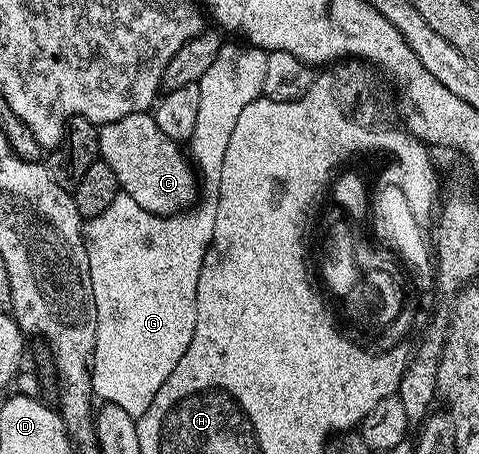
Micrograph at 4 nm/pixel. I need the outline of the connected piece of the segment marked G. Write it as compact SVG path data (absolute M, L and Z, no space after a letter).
M121 192L116 196L116 200L112 200L112 204L108 204L108 208L104 208L104 212L100 212L100 216L89 219L85 223L82 239L86 241L88 272L92 276L92 296L96 300L96 316L98 317L94 357L90 364L90 389L95 399L116 404L116 408L122 408L124 412L128 412L128 416L137 420L148 408L148 404L152 404L156 392L160 392L160 384L164 384L164 380L172 376L172 368L176 368L180 356L188 352L188 344L192 344L192 332L196 332L196 284L200 280L200 268L204 264L206 249L210 246L215 228L216 208L213 201L208 200L203 206L195 205L181 214L153 214L140 208L140 204L132 200L132 196Z

